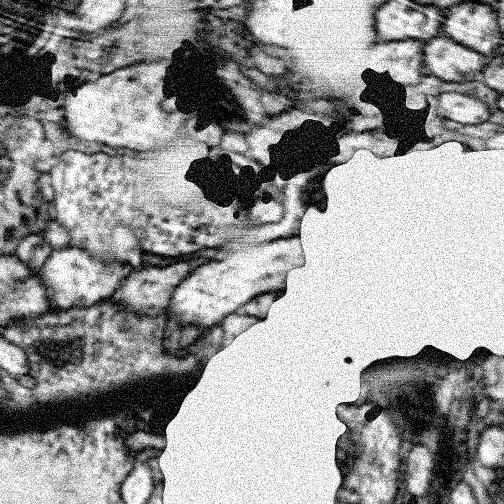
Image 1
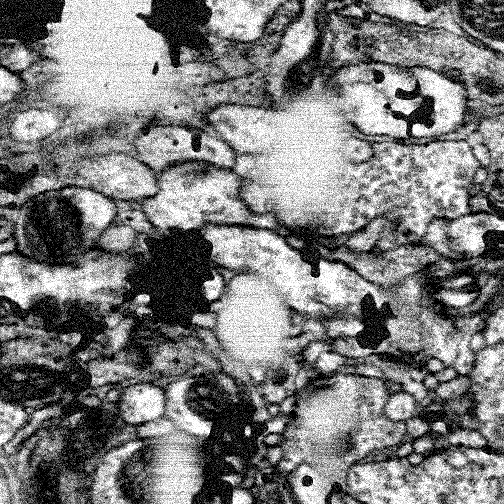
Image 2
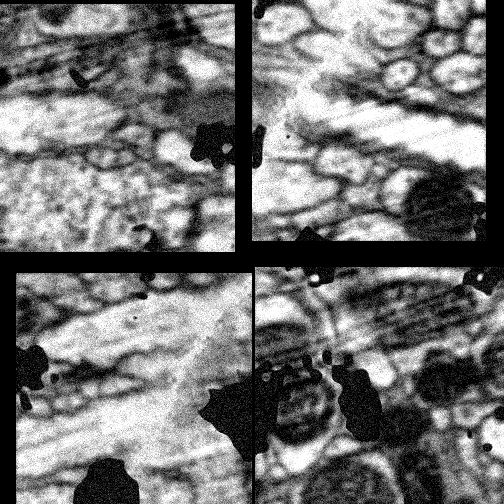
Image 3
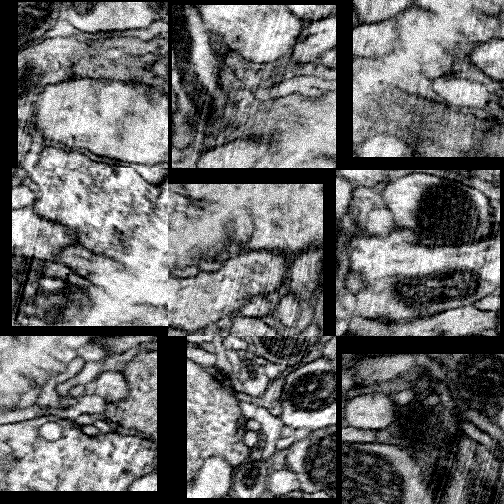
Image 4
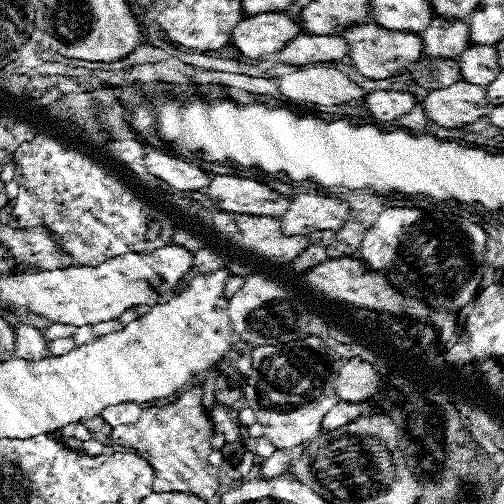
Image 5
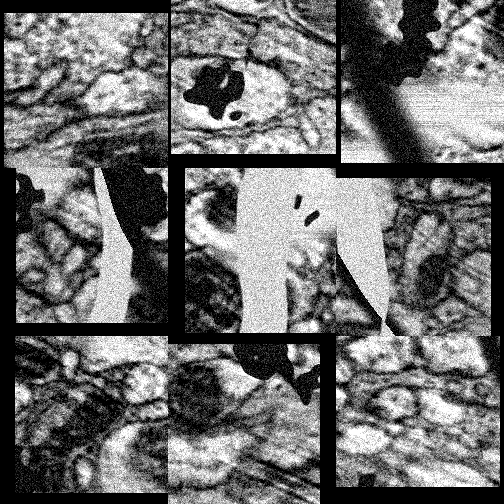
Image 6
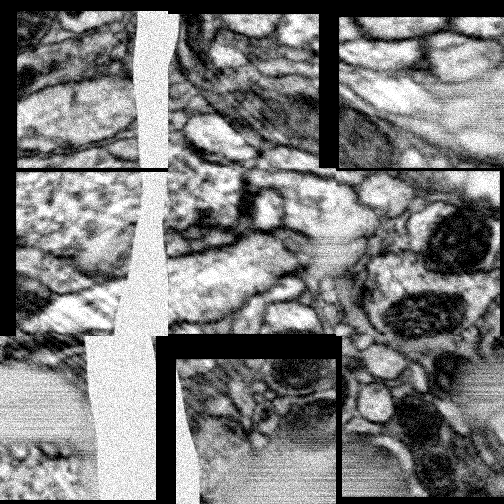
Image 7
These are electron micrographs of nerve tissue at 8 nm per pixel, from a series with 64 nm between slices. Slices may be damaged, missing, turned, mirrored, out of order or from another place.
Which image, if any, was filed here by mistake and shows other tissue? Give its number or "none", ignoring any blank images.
none

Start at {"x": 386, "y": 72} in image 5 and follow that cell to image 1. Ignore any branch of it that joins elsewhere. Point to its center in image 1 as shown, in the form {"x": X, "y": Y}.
{"x": 445, "y": 59}

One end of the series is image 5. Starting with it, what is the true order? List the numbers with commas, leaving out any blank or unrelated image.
5, 3, 7, 4, 2, 6, 1

